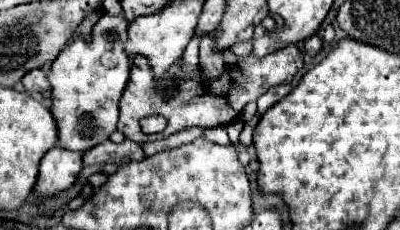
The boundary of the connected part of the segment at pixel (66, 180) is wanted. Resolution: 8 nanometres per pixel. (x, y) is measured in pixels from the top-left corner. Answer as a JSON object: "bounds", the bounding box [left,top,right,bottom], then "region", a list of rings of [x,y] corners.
{"bounds":[34,148,82,196],"region":[[[52,148],[40,162],[38,180],[34,192],[38,196],[54,196],[70,188],[82,170],[82,152],[70,152],[64,148]]]}

